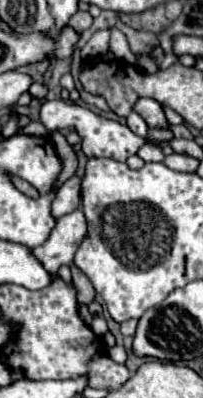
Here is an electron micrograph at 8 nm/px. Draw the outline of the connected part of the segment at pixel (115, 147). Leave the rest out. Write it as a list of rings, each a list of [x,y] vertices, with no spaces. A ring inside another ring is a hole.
[[[44,100],[42,108],[40,108],[40,116],[44,116],[44,114],[50,114],[50,120],[52,120],[50,130],[54,126],[54,120],[62,120],[62,126],[72,126],[80,134],[80,138],[82,138],[82,150],[84,150],[84,154],[90,156],[90,158],[98,156],[98,158],[112,158],[112,160],[126,162],[128,156],[136,154],[144,144],[150,142],[150,138],[146,138],[146,136],[136,136],[126,124],[100,118],[94,112],[90,112],[88,108],[78,106],[74,102],[64,102],[64,100],[52,100],[52,102],[48,102],[48,100]]]

